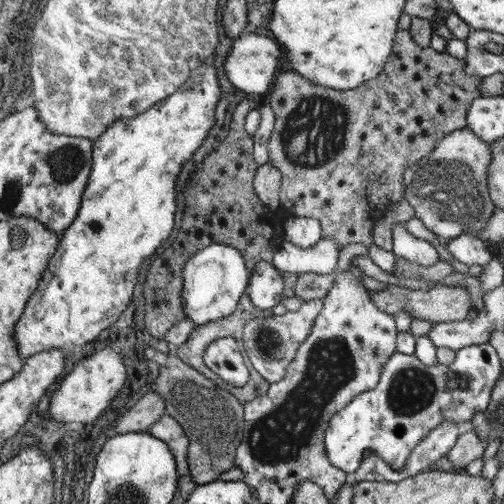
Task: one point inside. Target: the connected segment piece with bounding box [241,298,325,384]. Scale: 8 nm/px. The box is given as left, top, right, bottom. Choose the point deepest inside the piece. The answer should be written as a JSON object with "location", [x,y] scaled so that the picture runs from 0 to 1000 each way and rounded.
{"location":[538,681]}

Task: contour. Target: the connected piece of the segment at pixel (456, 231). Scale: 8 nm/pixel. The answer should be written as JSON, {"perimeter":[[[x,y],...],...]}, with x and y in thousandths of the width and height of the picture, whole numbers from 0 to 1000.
{"perimeter":[[[931,254],[883,270],[847,313],[835,313],[800,341],[800,385],[823,417],[823,433],[875,476],[903,476],[919,464],[950,468],[978,421],[990,417],[986,405],[978,405],[966,369],[974,321],[974,286]]]}

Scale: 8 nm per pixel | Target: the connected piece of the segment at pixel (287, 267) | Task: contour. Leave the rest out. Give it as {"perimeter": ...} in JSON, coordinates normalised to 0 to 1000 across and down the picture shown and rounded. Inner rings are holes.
{"perimeter":[[[637,472],[621,492],[593,492],[577,480],[558,480],[542,500],[542,528],[554,540],[589,540],[593,544],[633,544],[649,548],[669,532],[669,484]]]}

